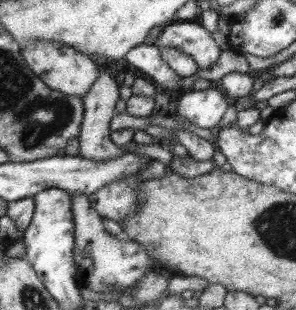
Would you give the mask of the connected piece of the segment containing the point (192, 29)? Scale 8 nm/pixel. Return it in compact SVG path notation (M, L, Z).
M195 20L169 23L153 37L151 44L158 49L170 46L181 50L191 55L200 68L215 64L222 51L214 35L201 24L195 24Z

